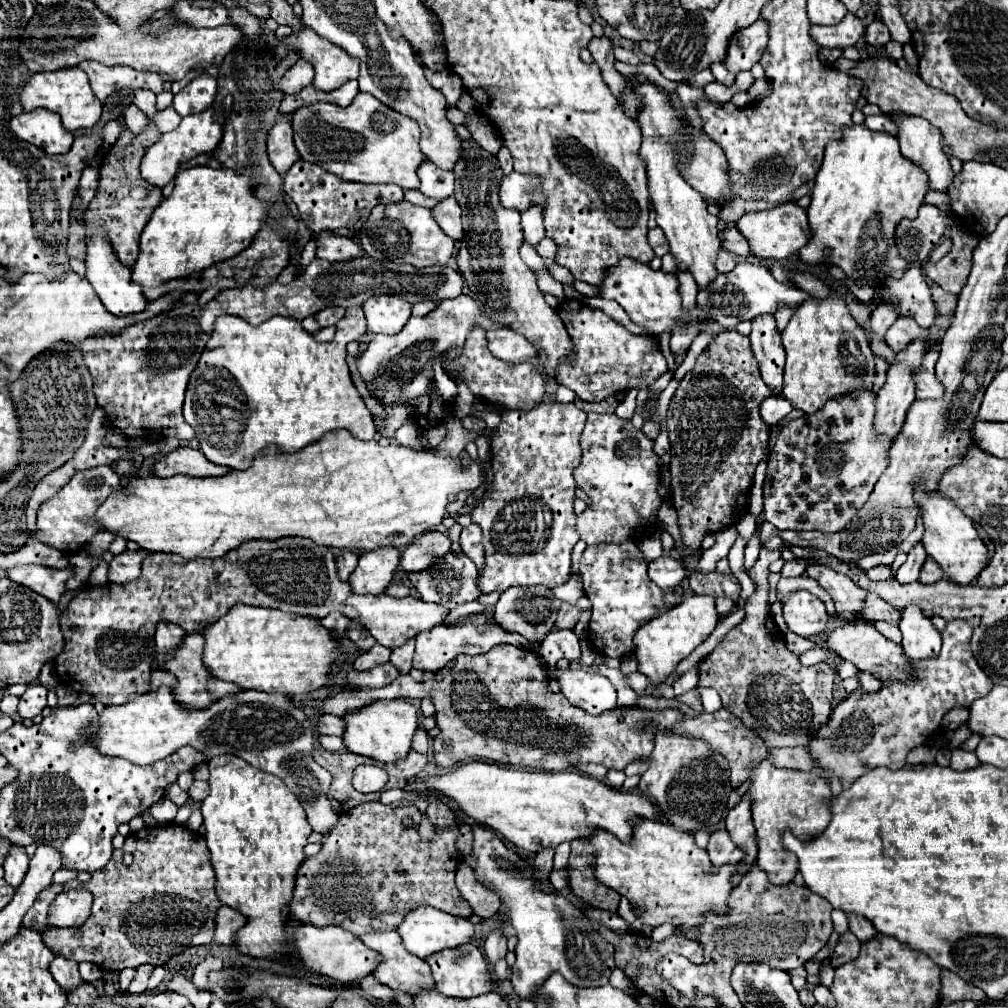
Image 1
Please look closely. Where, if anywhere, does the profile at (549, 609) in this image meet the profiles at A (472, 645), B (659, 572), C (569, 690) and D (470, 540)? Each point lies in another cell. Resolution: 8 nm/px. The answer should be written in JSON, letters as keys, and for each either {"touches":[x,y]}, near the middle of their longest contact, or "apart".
{"A":{"touches":[509,631]},"B":"apart","C":"apart","D":"apart"}

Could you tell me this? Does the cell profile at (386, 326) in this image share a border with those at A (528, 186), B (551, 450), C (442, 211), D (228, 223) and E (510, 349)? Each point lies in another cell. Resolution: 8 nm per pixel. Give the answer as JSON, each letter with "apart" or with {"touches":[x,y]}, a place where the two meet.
{"A":"apart","B":"apart","C":"apart","D":"apart","E":"apart"}

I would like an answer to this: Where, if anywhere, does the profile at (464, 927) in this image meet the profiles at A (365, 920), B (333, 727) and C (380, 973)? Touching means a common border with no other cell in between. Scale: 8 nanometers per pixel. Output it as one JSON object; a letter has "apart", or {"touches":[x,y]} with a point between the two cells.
{"A":{"touches":[433,907]},"B":"apart","C":{"touches":[405,947]}}

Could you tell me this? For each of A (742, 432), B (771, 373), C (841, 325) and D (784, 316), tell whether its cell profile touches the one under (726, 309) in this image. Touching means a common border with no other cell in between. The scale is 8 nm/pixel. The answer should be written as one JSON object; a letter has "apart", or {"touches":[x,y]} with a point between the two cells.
{"A":{"touches":[727,327]},"B":{"touches":[762,313]},"C":{"touches":[801,302]},"D":{"touches":[782,306]}}

